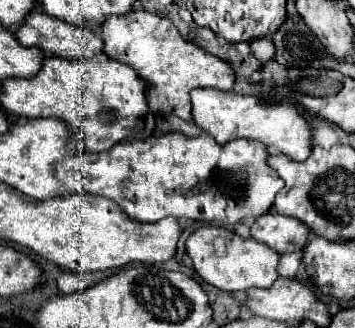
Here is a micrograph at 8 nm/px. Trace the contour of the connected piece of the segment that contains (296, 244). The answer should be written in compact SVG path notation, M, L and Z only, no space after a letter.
M268 212L254 220L254 224L250 226L250 234L258 242L268 244L278 254L284 254L284 252L302 250L308 242L310 232L304 222L300 222L292 216Z

